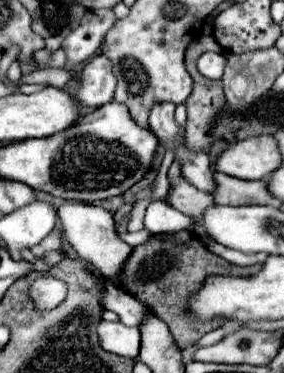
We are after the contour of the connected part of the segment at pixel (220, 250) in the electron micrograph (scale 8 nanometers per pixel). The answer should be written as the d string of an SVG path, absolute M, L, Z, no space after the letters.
M207 237L207 245L209 245L209 251L213 251L215 255L223 257L225 261L229 261L229 263L233 263L233 265L243 265L243 267L245 267L245 265L263 263L263 261L267 259L267 253L239 253L239 251L235 251L235 249L227 249L227 247L211 241L209 237Z

